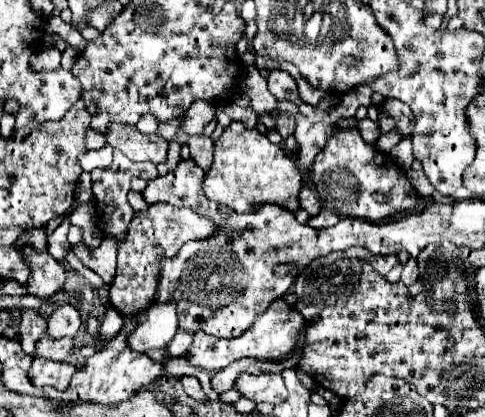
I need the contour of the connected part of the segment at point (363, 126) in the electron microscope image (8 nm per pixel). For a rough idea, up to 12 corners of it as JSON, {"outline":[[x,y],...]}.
{"outline":[[358,119],[358,129],[368,143],[374,145],[380,135],[378,123],[368,119]]}

